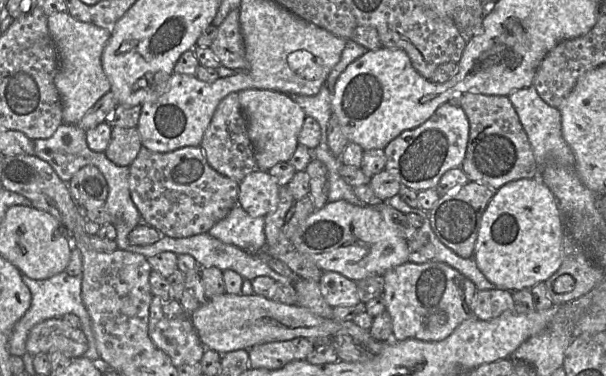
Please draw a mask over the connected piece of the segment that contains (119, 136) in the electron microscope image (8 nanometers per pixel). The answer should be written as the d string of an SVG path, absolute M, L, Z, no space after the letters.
M137 127L111 128L111 139L105 151L107 158L118 166L128 166L137 157L142 147Z

